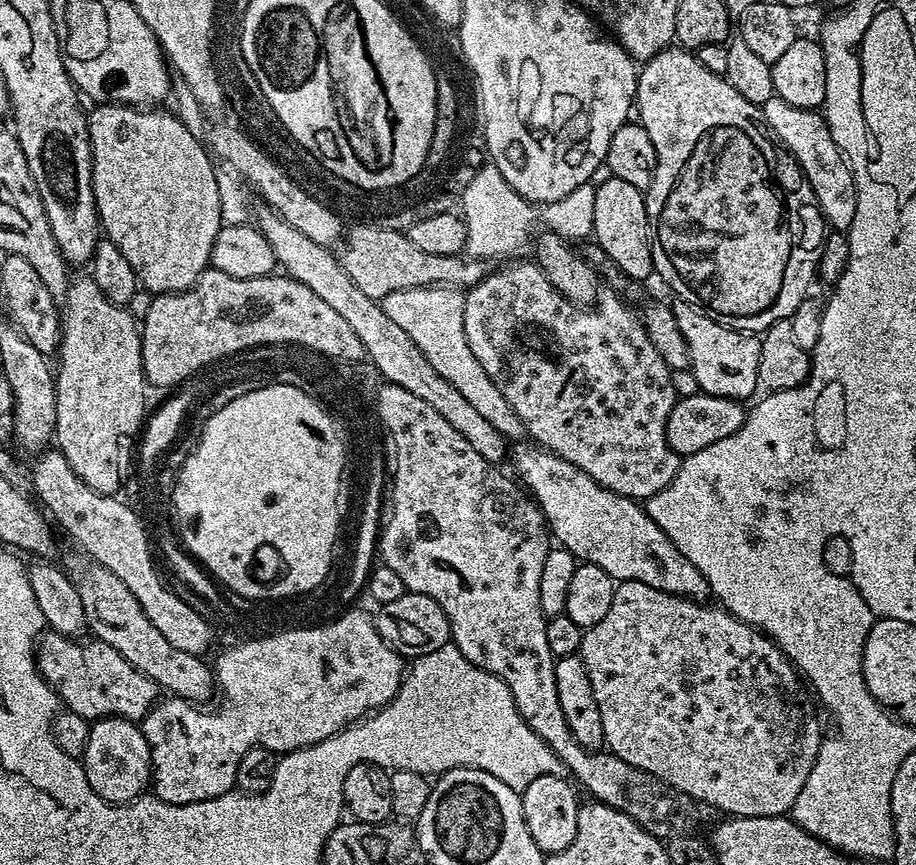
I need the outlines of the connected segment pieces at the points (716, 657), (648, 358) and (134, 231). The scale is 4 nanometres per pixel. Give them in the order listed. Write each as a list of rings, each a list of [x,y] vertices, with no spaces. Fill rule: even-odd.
[[[621,580],[616,585],[614,599],[610,601],[610,610],[604,615],[602,622],[584,629],[578,655],[586,666],[590,686],[594,686],[594,698],[598,701],[598,710],[602,714],[602,730],[607,751],[622,758],[622,762],[630,762],[630,766],[638,770],[654,774],[654,778],[666,782],[674,790],[690,798],[699,800],[701,805],[724,812],[720,814],[734,817],[782,816],[791,813],[794,798],[798,798],[802,785],[806,783],[806,778],[818,758],[822,739],[820,720],[812,709],[813,697],[800,689],[801,681],[792,661],[784,655],[775,640],[760,629],[742,622],[737,616],[730,615],[723,608],[711,608],[710,605],[711,603],[701,603],[687,596],[671,596],[669,592],[654,590],[654,586],[646,586],[637,580]]]
[[[516,262],[505,263],[508,265],[498,269],[497,272],[496,269],[489,271],[488,276],[482,282],[478,282],[464,292],[466,342],[470,342],[470,350],[474,350],[474,358],[478,358],[478,362],[482,362],[482,370],[486,370],[486,374],[490,374],[490,382],[494,382],[494,386],[498,386],[498,390],[502,390],[502,398],[506,398],[506,402],[510,402],[510,406],[514,406],[514,414],[518,414],[518,418],[524,423],[525,433],[539,447],[546,448],[558,458],[573,464],[578,470],[582,470],[590,478],[594,478],[594,482],[598,482],[603,488],[614,494],[630,496],[637,502],[648,501],[651,496],[658,494],[666,486],[670,486],[674,474],[678,474],[682,459],[666,442],[666,418],[670,418],[670,410],[678,399],[672,381],[672,369],[666,366],[666,362],[662,362],[662,354],[658,354],[658,350],[654,350],[654,344],[650,342],[650,338],[646,334],[643,319],[626,301],[604,294],[598,300],[600,312],[580,308],[577,304],[570,303],[562,294],[558,294],[558,290],[554,290],[554,286],[550,286],[550,282],[546,282],[546,274],[542,274],[539,264],[535,262],[512,263]]]
[[[110,103],[96,104],[93,109],[87,113],[92,189],[103,235],[122,250],[126,262],[134,266],[137,281],[148,292],[184,292],[194,287],[198,277],[209,267],[210,250],[222,227],[216,181],[218,168],[209,149],[186,130],[171,111]]]

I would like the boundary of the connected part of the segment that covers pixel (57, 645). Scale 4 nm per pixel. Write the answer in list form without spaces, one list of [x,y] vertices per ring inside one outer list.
[[[48,630],[35,645],[36,670],[41,678],[56,691],[60,703],[74,714],[82,714],[89,722],[103,720],[105,716],[122,716],[133,722],[143,721],[149,710],[161,699],[162,689],[146,678],[114,646],[95,638],[89,644]]]

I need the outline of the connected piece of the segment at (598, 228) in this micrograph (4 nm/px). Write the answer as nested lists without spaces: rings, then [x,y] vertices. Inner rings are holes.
[[[612,176],[606,182],[595,185],[594,194],[594,242],[603,250],[607,263],[615,266],[625,277],[644,280],[653,275],[652,238],[648,234],[648,215],[644,192]]]

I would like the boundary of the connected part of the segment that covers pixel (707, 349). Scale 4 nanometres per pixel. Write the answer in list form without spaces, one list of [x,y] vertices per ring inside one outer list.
[[[685,300],[671,301],[674,322],[678,322],[678,330],[682,330],[682,338],[686,338],[686,350],[690,350],[690,362],[694,378],[701,392],[711,396],[721,396],[741,402],[757,390],[759,380],[759,352],[761,341],[747,332],[736,332],[732,328],[714,322],[702,310],[690,306]]]

